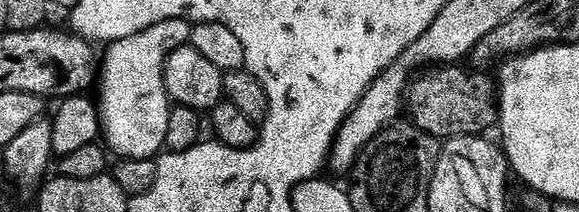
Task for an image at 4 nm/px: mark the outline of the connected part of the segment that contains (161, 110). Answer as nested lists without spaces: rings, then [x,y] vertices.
[[[185,18],[181,19],[165,19],[161,23],[157,23],[153,27],[146,28],[145,31],[141,31],[137,35],[130,36],[127,39],[119,40],[112,42],[106,49],[108,49],[106,55],[103,55],[103,60],[101,63],[101,72],[99,76],[99,88],[101,87],[101,99],[98,98],[97,104],[99,107],[99,118],[100,118],[100,128],[101,133],[108,147],[108,150],[118,158],[133,158],[133,159],[143,159],[156,158],[165,147],[165,136],[166,136],[166,128],[169,125],[169,115],[171,114],[171,101],[167,95],[167,88],[164,87],[164,65],[168,61],[169,55],[173,53],[173,51],[180,49],[182,45],[188,44],[191,40],[191,31],[193,25],[192,22],[187,21]]]

